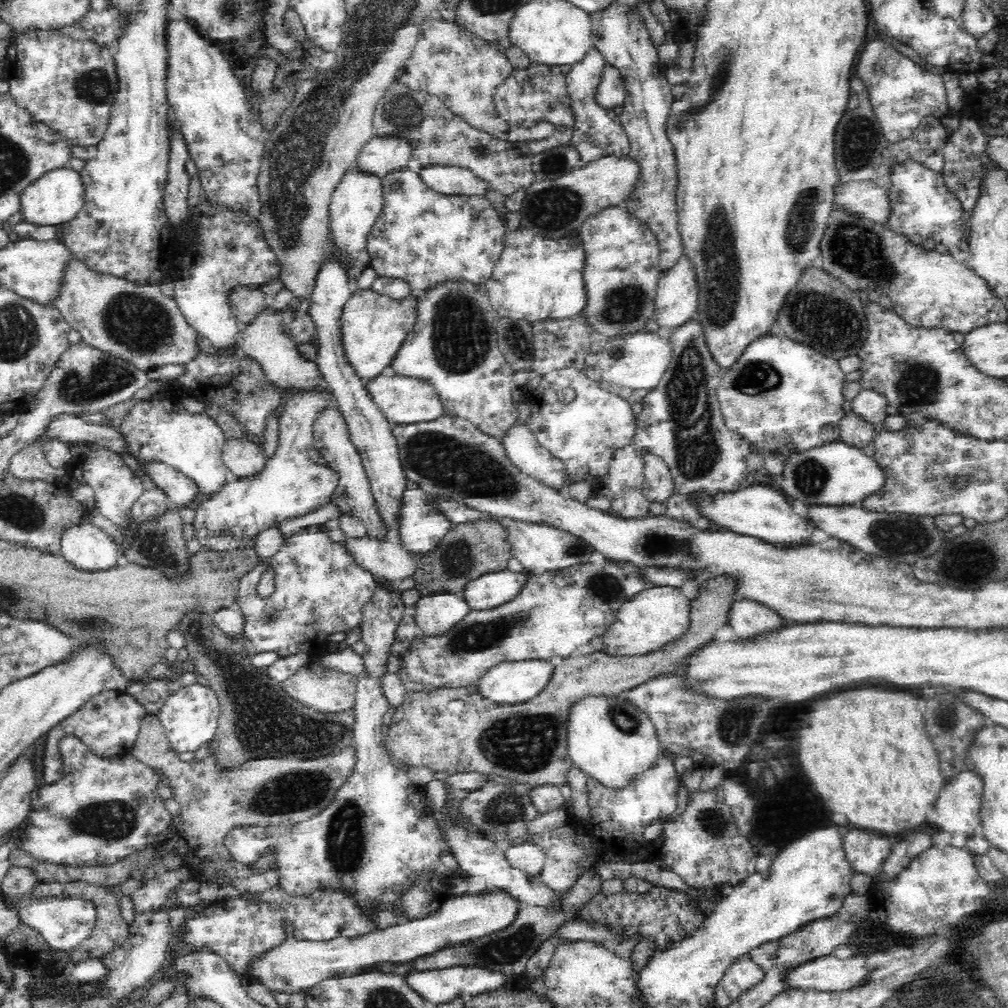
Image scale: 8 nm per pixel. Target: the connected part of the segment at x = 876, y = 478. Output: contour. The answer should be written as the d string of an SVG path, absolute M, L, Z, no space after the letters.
M842 440L834 441L793 454L786 460L781 488L786 496L799 507L840 507L862 504L864 499L877 493L886 482L886 470L873 456L867 456L861 448Z

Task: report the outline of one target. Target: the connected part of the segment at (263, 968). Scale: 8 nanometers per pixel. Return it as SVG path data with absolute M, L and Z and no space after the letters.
M486 886L484 890L474 892L472 894L462 893L460 895L450 894L446 900L438 907L438 910L431 912L427 917L421 919L409 920L405 922L397 922L394 926L386 926L386 928L378 928L374 932L354 937L346 938L339 936L326 942L312 942L306 940L294 939L295 926L291 921L284 920L282 928L286 936L286 942L280 947L274 948L266 958L262 958L260 962L253 964L255 968L251 974L251 978L266 987L273 995L278 992L293 993L303 991L306 988L314 986L317 982L326 979L348 978L357 974L368 972L375 968L380 962L392 962L393 965L402 965L409 961L418 959L419 957L429 956L441 950L453 947L454 945L472 944L474 941L480 940L485 936L502 932L511 924L514 924L518 913L525 905L519 898L512 896L505 888L497 886Z

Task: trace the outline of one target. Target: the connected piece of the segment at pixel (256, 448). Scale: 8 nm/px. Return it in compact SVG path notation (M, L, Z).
M248 433L226 438L222 447L222 460L230 477L250 477L260 472L266 460L262 443L252 441Z

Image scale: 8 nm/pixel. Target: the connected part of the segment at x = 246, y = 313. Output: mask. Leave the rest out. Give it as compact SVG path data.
M236 287L230 293L231 307L234 316L237 317L241 325L248 325L256 320L261 312L270 308L272 298L267 296L260 287Z

